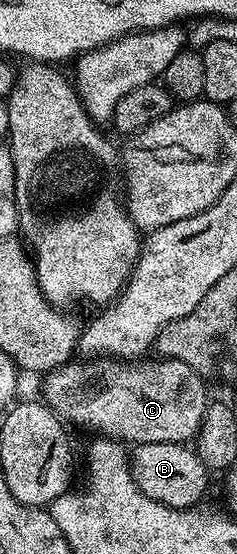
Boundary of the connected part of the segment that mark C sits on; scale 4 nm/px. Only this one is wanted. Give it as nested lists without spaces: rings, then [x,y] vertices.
[[[164,357],[159,362],[160,383],[152,383],[151,373],[136,367],[140,365],[124,365],[119,371],[116,368],[119,366],[108,363],[80,366],[72,361],[47,372],[43,398],[65,420],[94,427],[100,430],[101,436],[119,437],[128,445],[187,444],[199,436],[208,412],[210,396],[204,388],[205,380],[197,371],[190,369],[190,365],[177,359]]]

